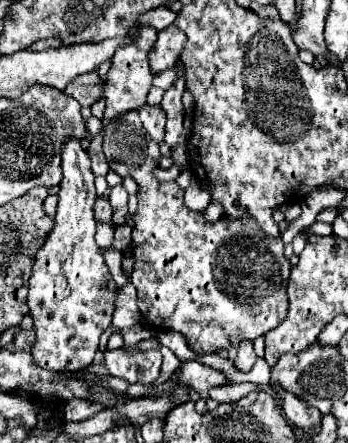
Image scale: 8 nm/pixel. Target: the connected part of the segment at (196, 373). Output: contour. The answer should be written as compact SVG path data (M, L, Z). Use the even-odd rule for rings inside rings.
M189 361L189 363L183 363L181 365L179 383L195 389L207 401L209 399L209 389L211 387L227 385L227 377L221 371L215 371L211 367L205 367L199 361Z

